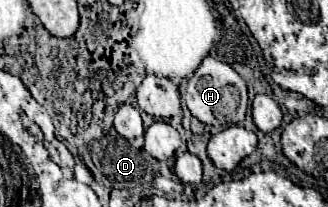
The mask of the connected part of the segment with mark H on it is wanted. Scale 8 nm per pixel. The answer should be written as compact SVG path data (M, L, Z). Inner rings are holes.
M205 58L193 78L187 82L185 92L185 104L189 112L203 124L225 128L231 124L239 124L245 118L247 112L247 86L245 80L225 62L219 62L215 58Z

